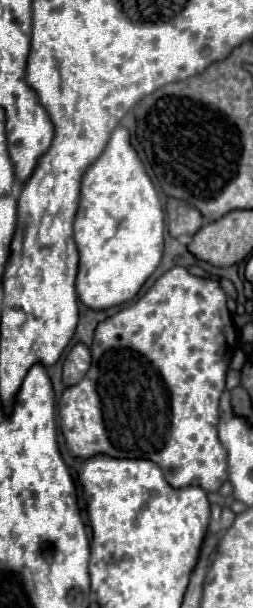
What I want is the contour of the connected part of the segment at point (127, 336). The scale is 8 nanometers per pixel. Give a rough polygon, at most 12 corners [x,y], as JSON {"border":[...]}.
{"border":[[171,267],[97,325],[59,401],[77,459],[219,491],[237,331]]}

